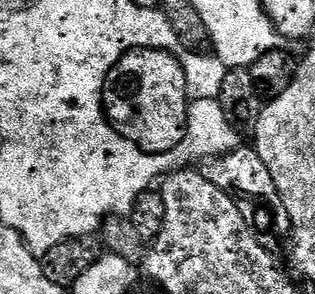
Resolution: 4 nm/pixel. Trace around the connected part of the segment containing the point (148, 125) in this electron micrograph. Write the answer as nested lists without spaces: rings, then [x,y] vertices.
[[[137,48],[116,64],[106,96],[106,110],[116,129],[143,152],[171,152],[180,142],[188,124],[190,76],[171,51]]]

